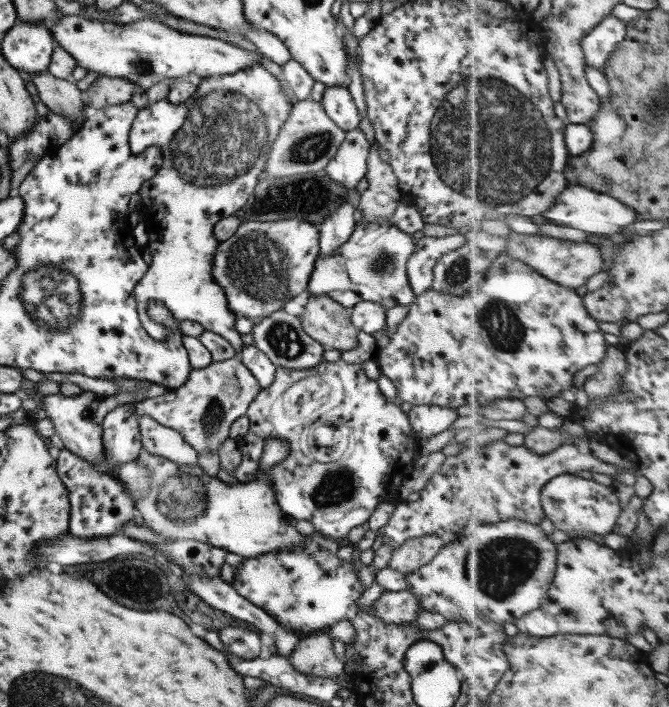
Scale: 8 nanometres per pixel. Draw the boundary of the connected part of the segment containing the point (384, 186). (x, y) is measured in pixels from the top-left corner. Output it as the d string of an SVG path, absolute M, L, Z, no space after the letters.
M371 140L365 178L367 187L360 192L356 208L359 210L360 222L375 223L376 220L388 220L401 198L399 183L388 162L377 155L379 147Z

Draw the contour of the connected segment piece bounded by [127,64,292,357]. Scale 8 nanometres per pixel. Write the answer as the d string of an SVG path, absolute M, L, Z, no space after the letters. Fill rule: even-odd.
M249 65L231 75L203 77L191 98L187 98L183 104L174 105L161 99L137 109L127 136L129 150L139 155L148 146L158 146L162 157L162 163L155 174L143 181L139 190L139 214L145 222L145 247L150 252L151 262L133 290L137 318L146 334L157 343L165 343L171 330L149 318L145 308L151 300L161 302L175 322L194 320L205 331L227 340L235 351L235 357L244 347L240 335L233 330L235 316L227 310L225 294L221 286L213 282L211 275L212 259L218 244L212 236L212 229L219 219L233 215L243 206L262 176L269 147L291 111L292 104L287 100L282 84L261 65Z

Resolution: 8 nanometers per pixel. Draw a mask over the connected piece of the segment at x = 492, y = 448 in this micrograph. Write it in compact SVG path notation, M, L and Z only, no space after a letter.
M495 442L483 448L467 450L449 456L441 468L433 472L425 488L420 490L415 502L394 502L394 510L387 523L375 533L382 544L394 550L407 539L425 535L439 535L445 542L459 534L467 524L499 523L511 519L539 524L547 518L541 502L543 488L556 476L588 470L618 478L623 467L599 460L592 452L572 444L561 445L544 455L533 452L524 444L509 446Z

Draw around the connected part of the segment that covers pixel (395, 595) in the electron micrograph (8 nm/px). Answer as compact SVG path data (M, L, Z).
M409 590L399 592L384 591L372 603L373 614L383 622L383 626L397 626L403 622L414 622L422 610L419 600Z

